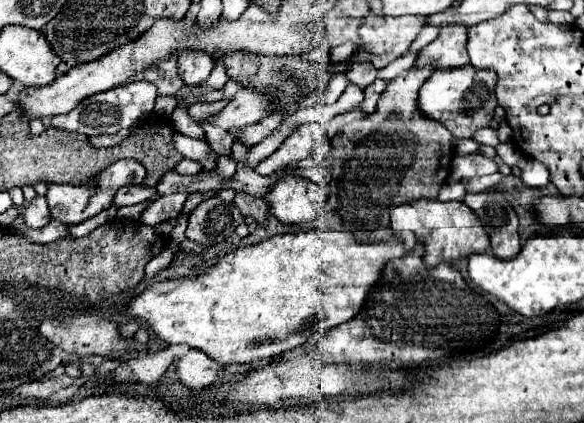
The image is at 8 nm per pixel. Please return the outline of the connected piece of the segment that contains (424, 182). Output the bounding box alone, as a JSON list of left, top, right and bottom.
[321,64,453,230]

